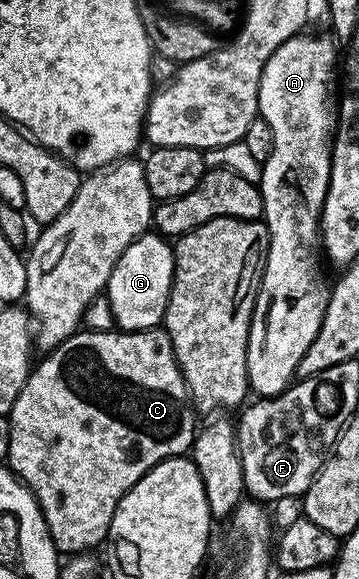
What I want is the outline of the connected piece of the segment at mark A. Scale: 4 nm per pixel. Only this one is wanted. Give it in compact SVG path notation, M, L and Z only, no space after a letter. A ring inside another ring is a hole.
M300 32L294 34L287 43L276 52L271 61L267 63L267 69L263 72L263 83L259 89L259 117L265 119L269 128L273 128L273 152L269 160L262 163L263 177L259 179L257 185L263 194L263 218L269 235L269 245L267 247L267 260L263 264L263 277L259 283L259 294L255 297L255 311L251 317L251 331L247 337L247 380L252 391L256 390L256 395L273 398L276 394L283 393L288 386L292 385L296 377L301 360L305 352L309 352L309 344L317 336L317 332L323 323L323 317L327 312L327 301L331 299L329 282L323 279L323 274L319 271L319 254L321 258L321 219L323 217L323 205L325 196L329 188L331 179L331 147L333 145L333 135L337 125L337 114L333 109L331 98L331 77L336 77L337 62L335 66L335 46L336 43L330 37L322 38L319 34L307 34Z

